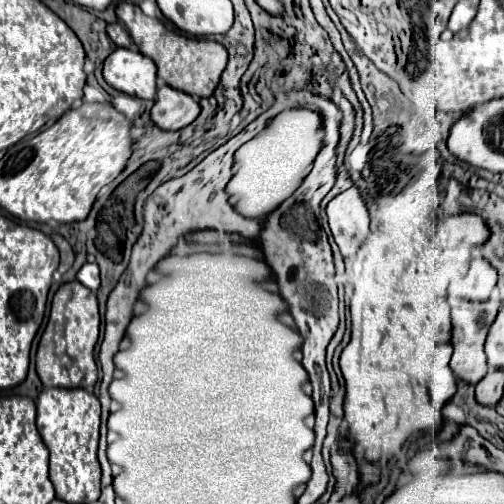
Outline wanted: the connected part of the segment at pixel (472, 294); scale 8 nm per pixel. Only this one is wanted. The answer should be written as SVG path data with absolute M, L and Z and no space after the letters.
M474 254L470 270L462 280L460 296L464 300L484 302L488 300L494 286L496 286L496 270L480 254Z

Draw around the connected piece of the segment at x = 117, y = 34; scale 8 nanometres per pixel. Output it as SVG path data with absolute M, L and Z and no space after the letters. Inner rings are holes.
M114 22L114 24L108 24L106 26L106 32L110 36L110 40L116 44L116 46L122 46L122 48L128 48L132 44L132 38L130 34L126 32L126 28L120 24L120 22Z

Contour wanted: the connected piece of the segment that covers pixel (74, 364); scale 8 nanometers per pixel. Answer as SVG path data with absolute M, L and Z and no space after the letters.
M78 280L62 284L54 294L50 320L40 338L36 354L36 372L44 388L92 388L98 380L98 366L94 358L94 346L100 334L98 298L92 290L86 290Z

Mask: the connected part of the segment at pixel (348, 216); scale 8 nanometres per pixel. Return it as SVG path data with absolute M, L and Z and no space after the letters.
M356 186L328 202L328 224L344 258L356 256L370 234L370 212Z

